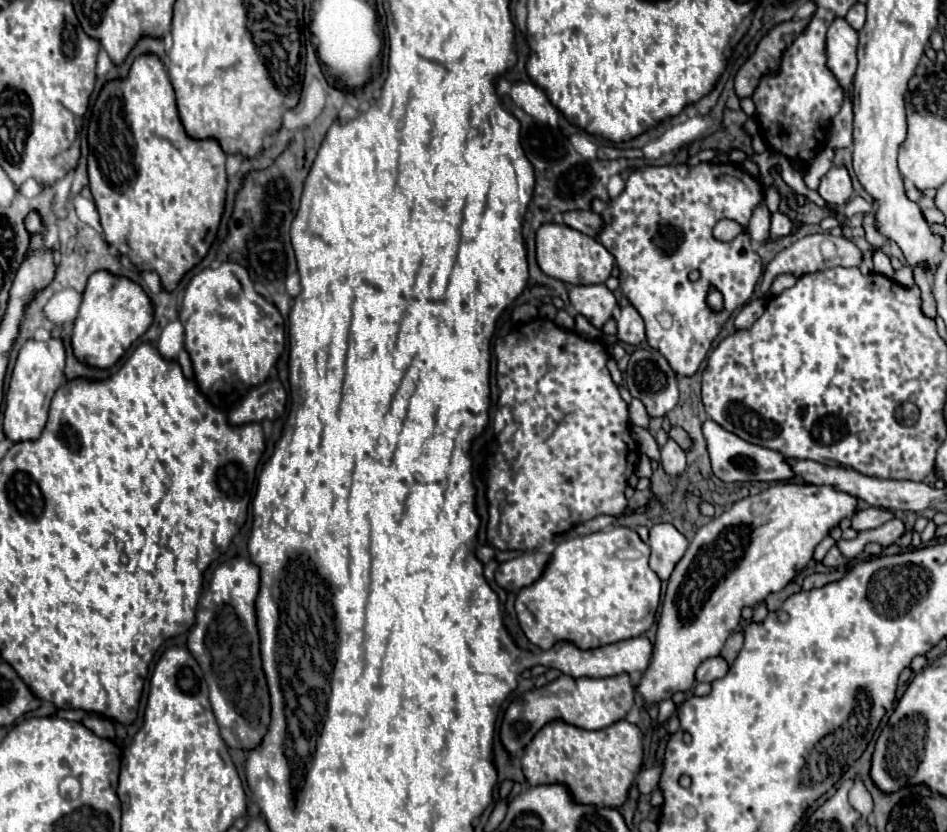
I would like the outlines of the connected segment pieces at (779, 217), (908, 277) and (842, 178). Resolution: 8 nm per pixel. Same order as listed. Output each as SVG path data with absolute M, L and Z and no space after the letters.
M776 212L776 214L772 214L770 234L772 234L772 236L788 236L790 230L792 230L792 226L794 226L794 224L790 222L790 218L786 218L784 214Z
M902 266L896 274L894 274L894 280L898 282L898 284L902 284L902 286L912 286L914 284L914 278L912 278L912 268L910 266Z
M830 168L818 186L818 194L832 206L844 206L848 204L850 196L852 196L852 182L848 176L846 168Z

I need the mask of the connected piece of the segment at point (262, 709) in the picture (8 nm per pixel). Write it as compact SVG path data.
M232 558L220 564L198 602L196 624L186 642L190 654L198 660L204 672L204 680L208 682L210 704L214 714L218 714L224 742L230 748L242 748L246 752L260 746L270 726L270 692L262 670L256 598L258 568L254 568L250 560Z

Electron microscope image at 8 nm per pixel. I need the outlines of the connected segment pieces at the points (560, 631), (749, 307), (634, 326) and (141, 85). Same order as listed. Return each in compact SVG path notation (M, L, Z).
M612 526L612 530L600 530L600 532L594 532L594 534L586 534L586 536L568 536L564 538L556 550L552 552L552 560L548 562L544 574L540 580L536 580L532 586L526 586L522 588L522 592L518 594L516 598L516 614L518 614L518 622L520 622L520 628L524 630L526 638L538 646L540 650L550 650L554 648L558 642L570 642L574 644L576 648L580 650L594 650L594 648L600 648L600 646L606 646L606 644L614 644L614 642L620 642L620 640L628 640L628 638L636 638L636 636L642 636L656 620L656 610L658 610L658 602L660 602L660 580L658 576L650 570L648 566L648 558L650 558L650 548L648 544L644 544L638 534L626 526Z
M754 298L754 300L750 300L750 302L738 312L738 316L736 316L736 320L734 320L736 328L750 328L750 326L762 316L764 308L766 308L766 300L764 300L764 298Z
M624 306L622 308L622 316L618 318L618 334L616 338L620 342L632 344L632 346L640 346L646 338L644 334L644 320L638 314L638 310L634 306Z
M138 56L130 68L130 74L126 80L116 80L116 82L108 82L100 96L96 98L94 106L92 106L92 116L90 116L90 126L88 126L88 144L90 144L90 156L88 156L88 176L90 176L90 190L100 214L100 224L104 228L104 236L108 246L112 246L118 256L126 256L132 266L138 272L156 272L160 276L162 288L166 292L172 292L178 282L182 280L182 276L192 270L210 250L212 242L216 240L218 228L220 228L220 220L224 214L224 200L226 200L226 154L222 152L220 144L216 140L192 140L186 136L180 118L178 118L178 110L176 110L176 98L174 98L174 90L172 84L168 80L168 74L164 70L164 64L156 58L156 56Z

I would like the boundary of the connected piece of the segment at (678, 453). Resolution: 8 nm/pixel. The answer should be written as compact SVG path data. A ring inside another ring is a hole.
M668 440L662 448L660 462L662 462L662 468L668 476L680 476L686 468L686 454L674 440Z

